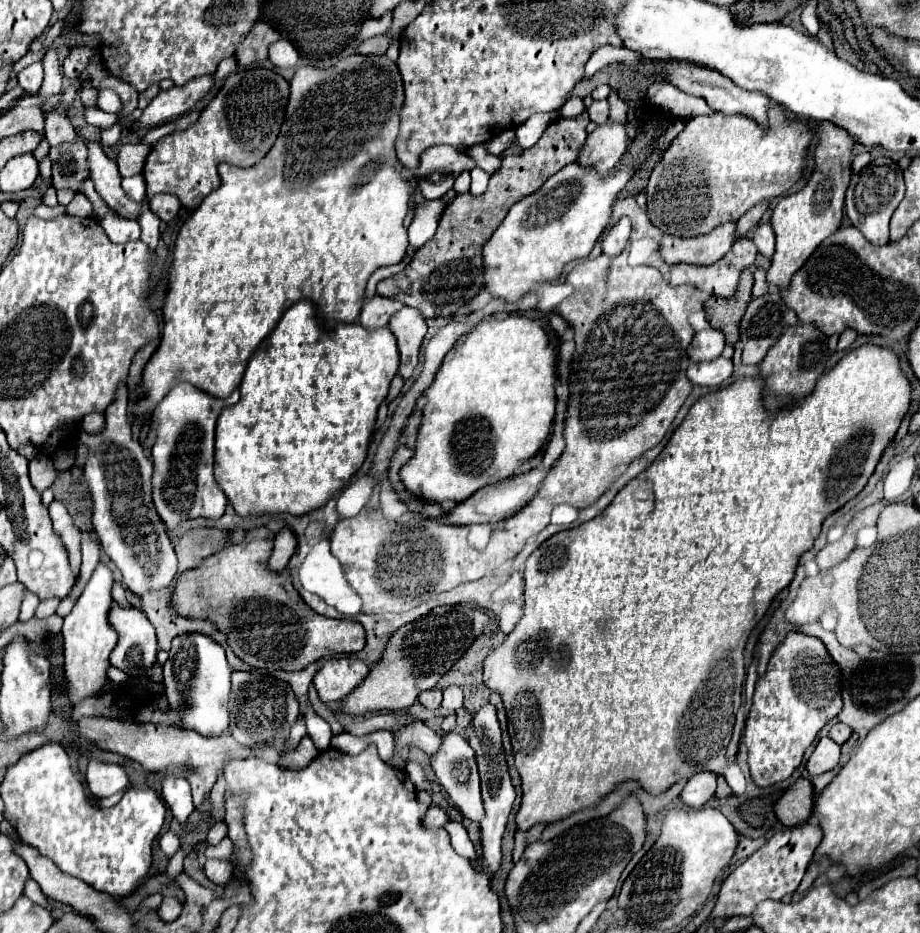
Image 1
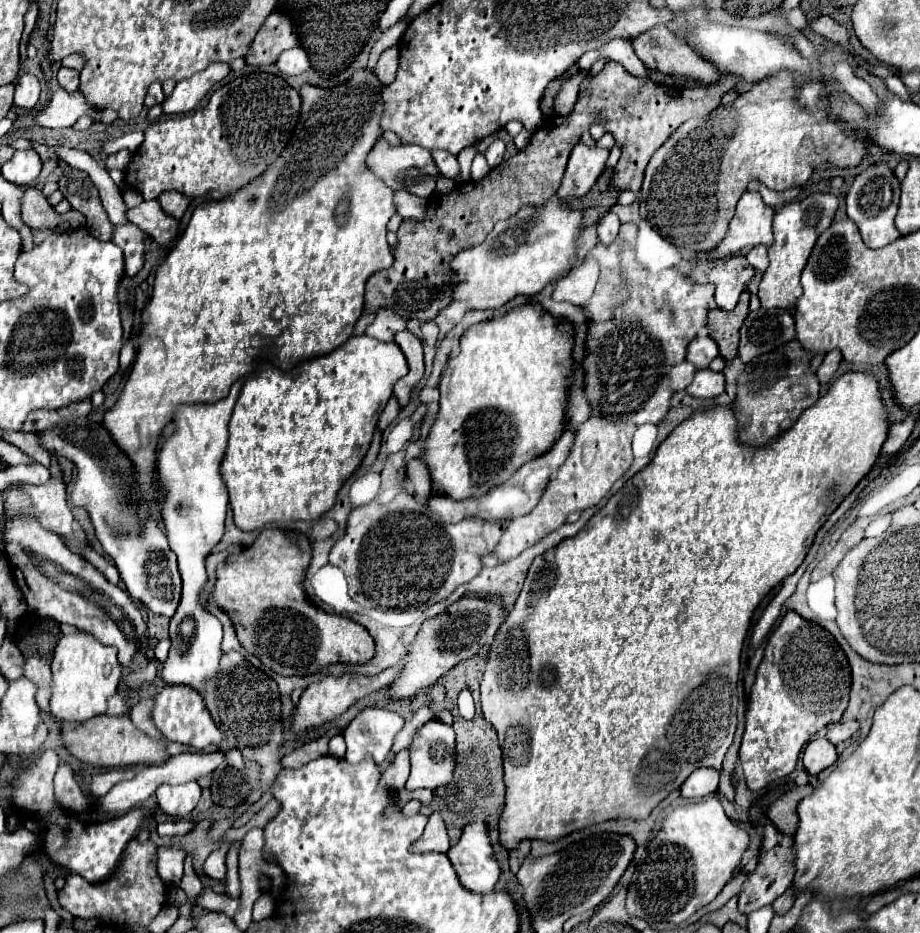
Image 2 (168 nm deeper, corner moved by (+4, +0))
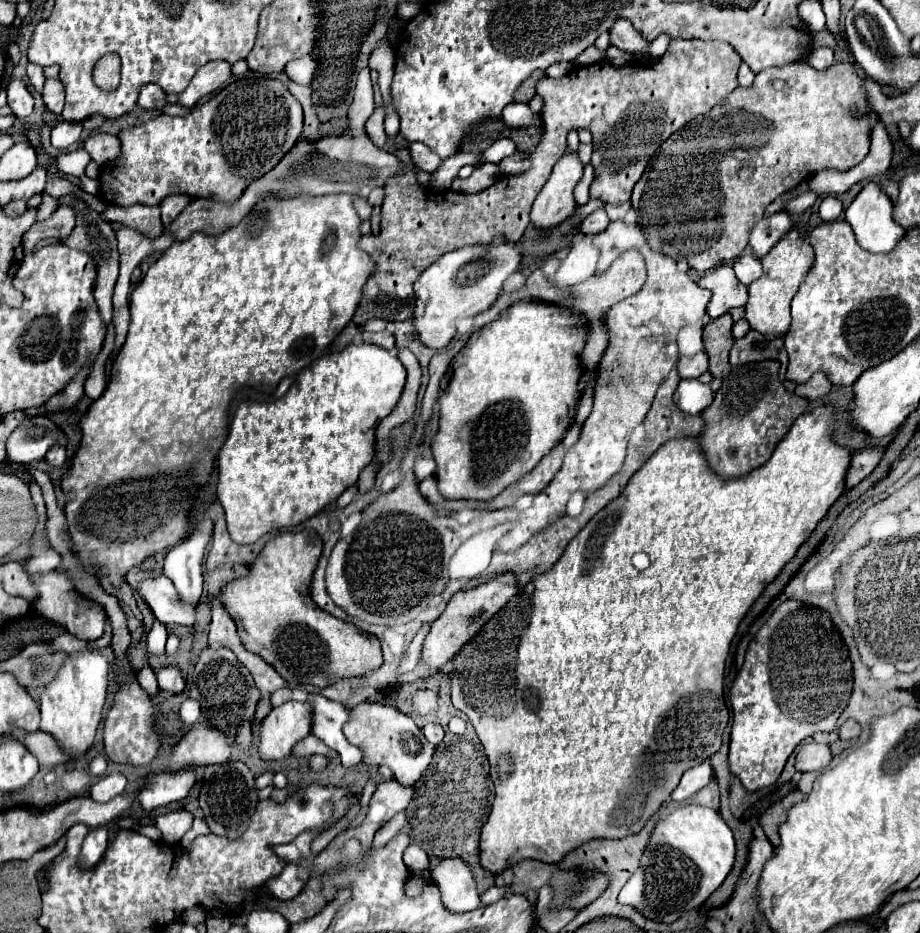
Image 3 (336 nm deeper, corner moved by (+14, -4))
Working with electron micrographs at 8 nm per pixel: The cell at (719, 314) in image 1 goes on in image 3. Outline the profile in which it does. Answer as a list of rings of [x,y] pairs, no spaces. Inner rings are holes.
[[[726,313],[718,319],[712,319],[704,327],[704,351],[710,357],[710,373],[714,377],[726,377],[730,371],[728,353],[732,349],[732,315]]]

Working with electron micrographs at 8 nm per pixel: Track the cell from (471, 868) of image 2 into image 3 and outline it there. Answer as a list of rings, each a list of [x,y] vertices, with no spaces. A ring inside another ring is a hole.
[[[460,857],[442,859],[432,871],[432,881],[442,893],[442,903],[454,913],[464,913],[480,907],[480,893],[474,873]]]

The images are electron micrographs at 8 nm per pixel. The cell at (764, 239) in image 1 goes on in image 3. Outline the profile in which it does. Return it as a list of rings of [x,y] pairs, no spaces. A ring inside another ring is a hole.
[[[740,255],[736,261],[734,261],[734,271],[736,271],[736,277],[740,283],[744,285],[750,285],[752,281],[756,281],[760,275],[762,275],[762,265],[760,265],[760,259],[754,257],[754,255]]]

